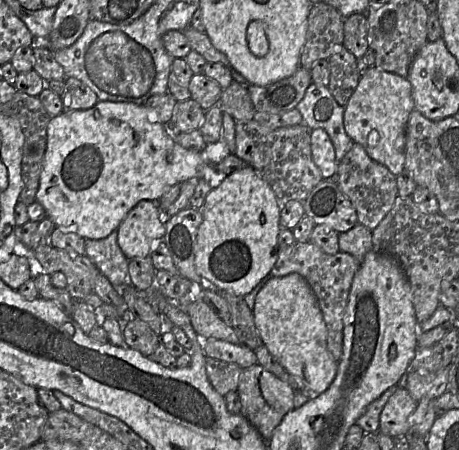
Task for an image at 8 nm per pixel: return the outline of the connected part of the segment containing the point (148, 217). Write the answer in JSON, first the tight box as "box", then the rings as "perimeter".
{"box":[117,201,166,259],"perimeter":[[[140,201],[117,228],[118,245],[128,259],[149,257],[155,244],[163,240],[166,231],[165,213],[162,213],[156,202],[158,201]]]}

